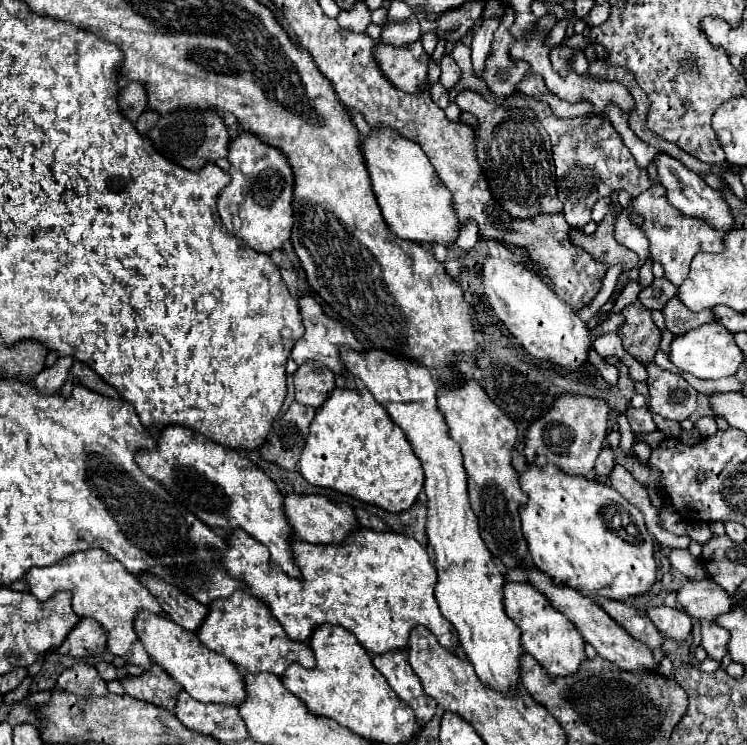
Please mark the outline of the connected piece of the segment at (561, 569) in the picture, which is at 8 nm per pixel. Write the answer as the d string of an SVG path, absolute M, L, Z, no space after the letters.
M529 465L521 475L521 489L529 497L527 505L523 505L519 513L531 557L535 565L557 585L573 587L589 599L607 597L623 601L627 597L649 593L649 589L657 581L657 563L653 557L655 541L643 523L641 511L633 507L619 491L599 481L565 475L553 465L547 465L545 469Z

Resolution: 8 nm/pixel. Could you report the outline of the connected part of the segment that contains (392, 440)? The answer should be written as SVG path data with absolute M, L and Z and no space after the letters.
M335 389L331 397L325 401L325 405L317 409L317 415L311 423L309 439L299 457L299 471L311 485L339 491L363 503L377 505L389 513L407 511L415 503L419 491L423 489L423 469L405 433L391 421L387 411L373 399L373 395L367 389L363 389L361 393L349 389Z

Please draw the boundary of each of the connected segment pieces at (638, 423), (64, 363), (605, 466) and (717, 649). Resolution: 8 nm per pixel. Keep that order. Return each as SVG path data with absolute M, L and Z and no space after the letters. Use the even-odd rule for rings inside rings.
M629 407L627 409L627 419L629 419L629 425L631 425L633 433L651 433L651 431L657 429L657 425L653 421L653 415L649 413L647 407L641 407L641 409Z
M61 357L53 367L49 369L43 369L35 379L33 379L33 387L39 391L39 393L55 393L63 387L67 375L69 375L69 369L71 369L71 363L73 363L73 357Z
M607 447L607 449L601 451L601 455L599 455L597 463L595 463L595 475L599 475L599 477L609 475L611 469L613 469L613 465L615 465L615 453Z
M701 625L703 627L703 647L709 653L709 657L721 661L723 655L727 653L727 643L729 643L729 631L721 629L719 625Z

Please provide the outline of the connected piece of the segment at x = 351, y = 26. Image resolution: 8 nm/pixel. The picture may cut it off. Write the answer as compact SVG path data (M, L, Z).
M357 3L351 11L341 11L337 21L341 23L341 27L345 27L353 33L363 33L367 29L367 25L371 23L371 13L365 3Z

